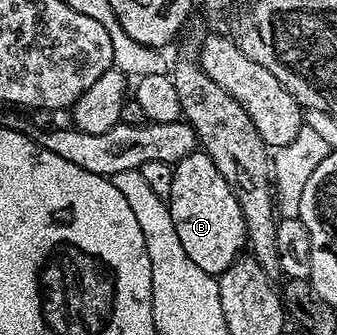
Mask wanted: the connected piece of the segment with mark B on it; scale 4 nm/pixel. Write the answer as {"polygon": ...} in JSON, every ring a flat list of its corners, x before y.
{"polygon":[[196,149,189,157,174,164,174,169,169,206,177,238,181,240,186,255,193,260,193,265,218,277,240,258,242,251,239,250,248,246,245,217,237,197,202,149]]}

